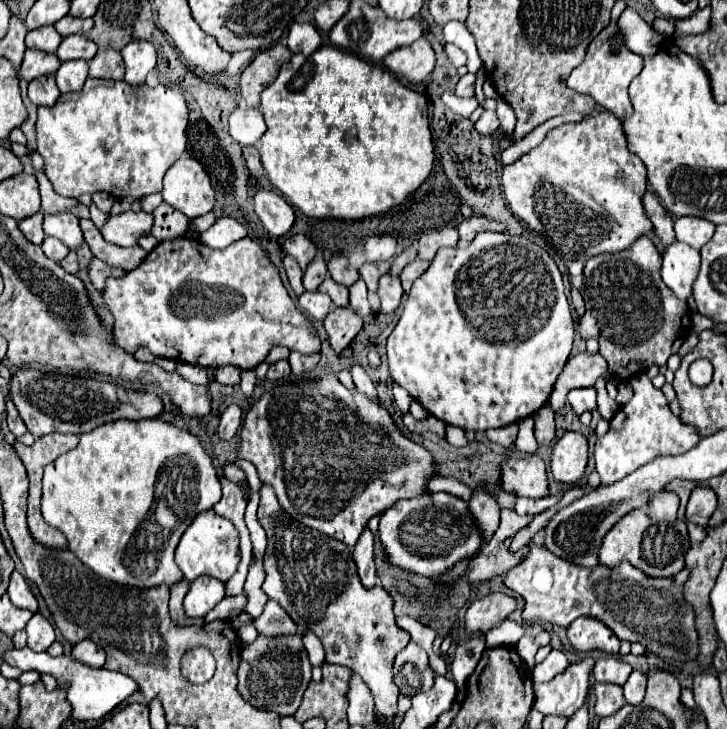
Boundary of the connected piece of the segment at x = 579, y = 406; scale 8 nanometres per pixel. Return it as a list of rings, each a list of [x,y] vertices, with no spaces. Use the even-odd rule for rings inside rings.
[[[575,388],[567,394],[567,402],[577,414],[583,414],[585,410],[593,410],[597,406],[597,390],[595,388]]]

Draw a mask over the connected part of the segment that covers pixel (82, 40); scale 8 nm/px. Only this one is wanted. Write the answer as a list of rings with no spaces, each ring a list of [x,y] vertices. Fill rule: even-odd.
[[[65,36],[59,50],[57,50],[57,56],[61,62],[65,60],[91,60],[93,56],[97,54],[97,44],[93,40],[87,40],[85,36]]]

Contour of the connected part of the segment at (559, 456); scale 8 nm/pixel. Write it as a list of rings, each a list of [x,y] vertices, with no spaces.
[[[565,432],[553,446],[551,472],[561,484],[575,484],[585,474],[587,438],[579,432]]]

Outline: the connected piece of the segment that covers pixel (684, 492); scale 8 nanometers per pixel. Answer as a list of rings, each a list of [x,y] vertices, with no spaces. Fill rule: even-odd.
[[[675,480],[675,482],[669,482],[669,484],[665,486],[665,490],[675,492],[675,494],[681,498],[681,506],[679,506],[679,520],[685,520],[685,506],[687,506],[689,494],[691,494],[691,490],[693,490],[695,486],[697,486],[697,484],[687,482],[687,480]]]

